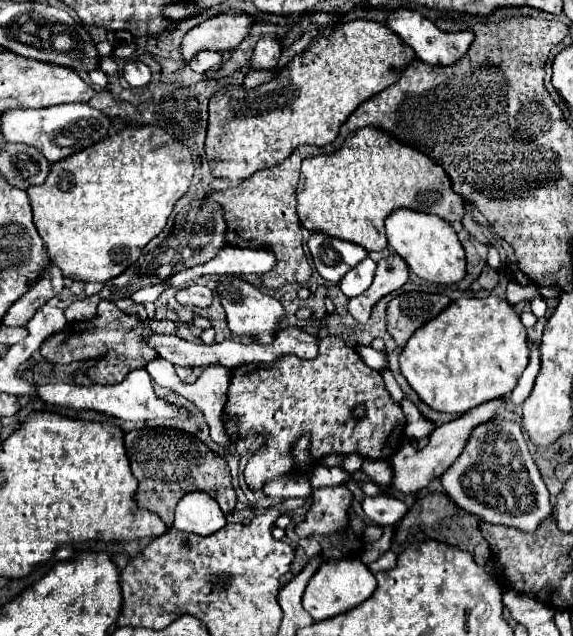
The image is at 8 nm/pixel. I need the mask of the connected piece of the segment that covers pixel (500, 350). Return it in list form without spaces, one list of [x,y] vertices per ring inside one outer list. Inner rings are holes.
[[[487,296],[487,298],[459,298],[451,302],[437,318],[429,320],[421,326],[405,344],[399,366],[411,388],[419,394],[419,398],[429,404],[433,410],[465,414],[471,408],[477,408],[489,400],[507,398],[517,386],[519,376],[529,364],[529,346],[527,346],[527,330],[521,324],[517,310],[503,298]]]

